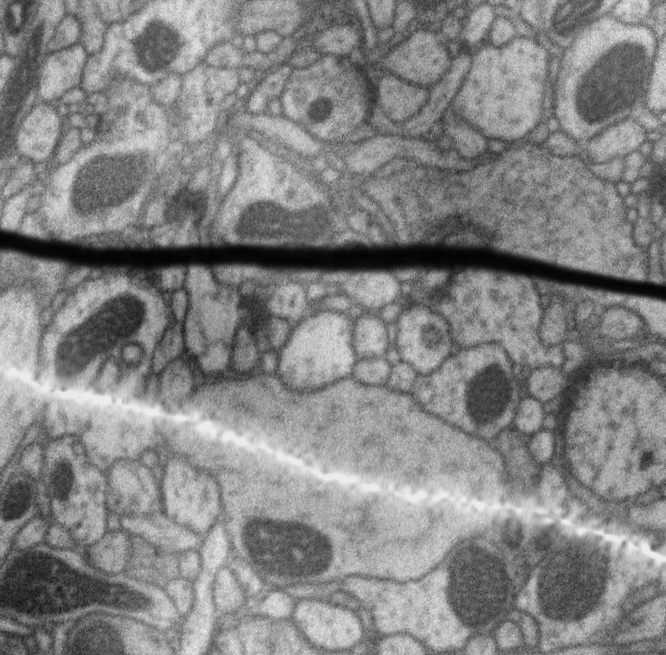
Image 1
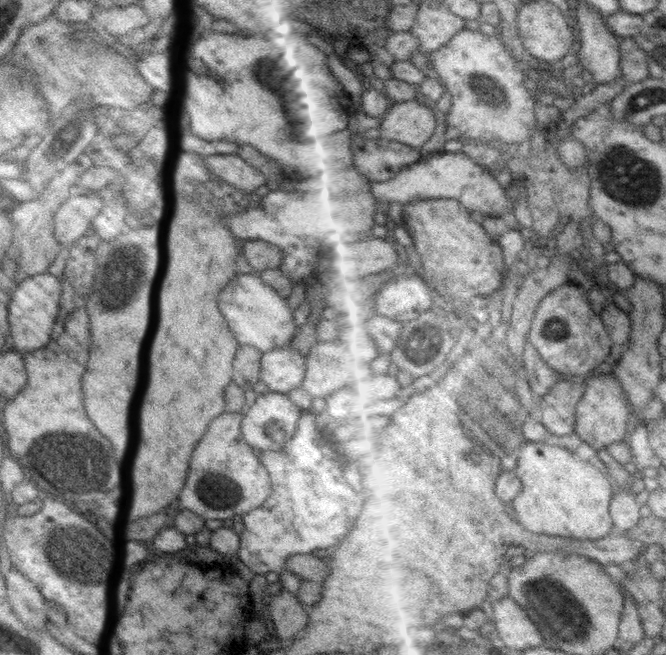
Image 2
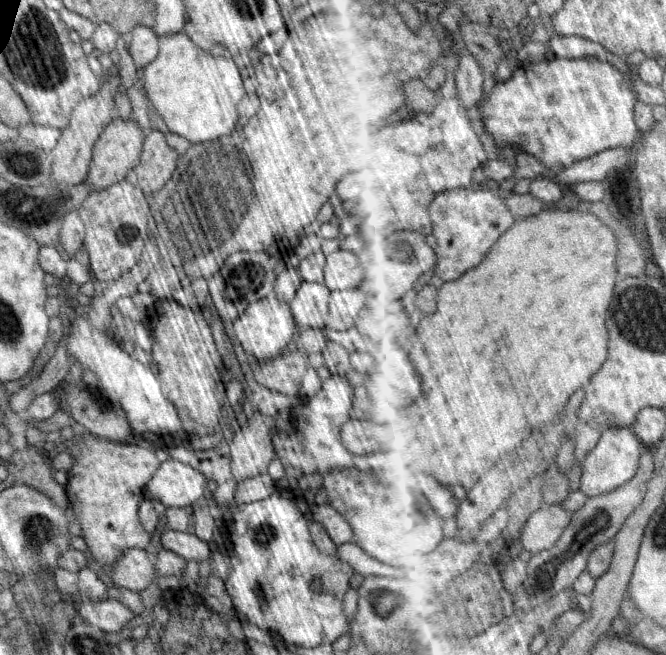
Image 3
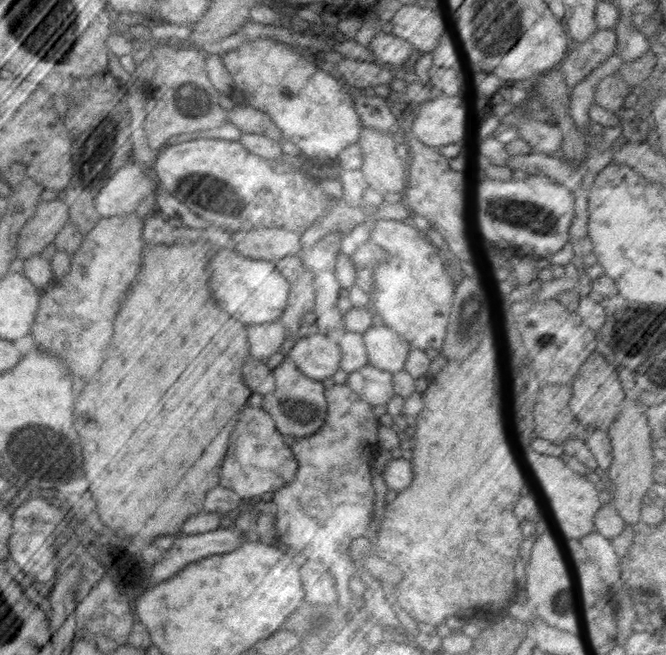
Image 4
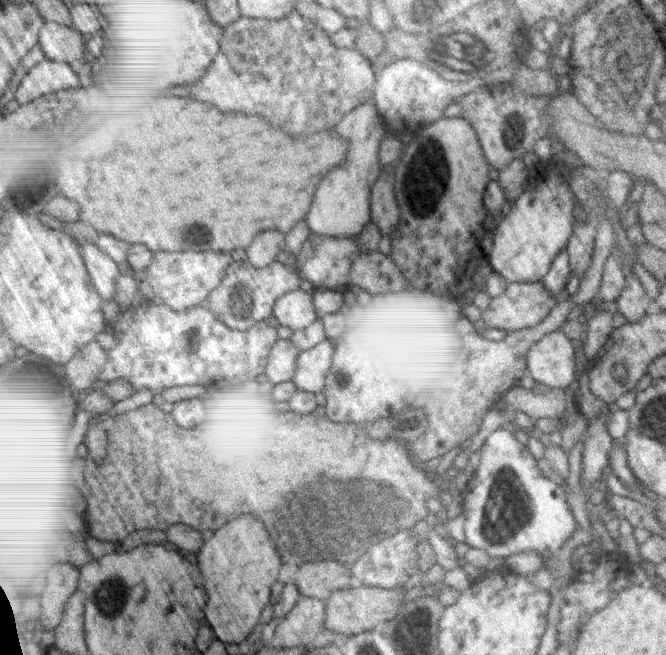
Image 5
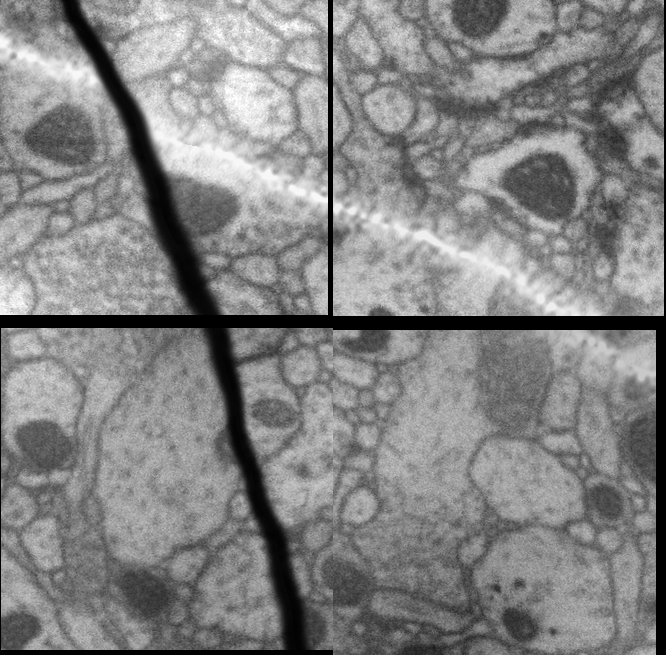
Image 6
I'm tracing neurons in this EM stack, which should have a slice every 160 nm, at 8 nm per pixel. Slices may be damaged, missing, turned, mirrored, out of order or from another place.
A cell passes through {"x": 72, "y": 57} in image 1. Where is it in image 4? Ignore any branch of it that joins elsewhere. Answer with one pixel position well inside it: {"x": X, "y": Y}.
{"x": 581, "y": 6}

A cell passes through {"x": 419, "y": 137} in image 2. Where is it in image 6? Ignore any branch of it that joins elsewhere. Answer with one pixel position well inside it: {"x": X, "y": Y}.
{"x": 390, "y": 110}

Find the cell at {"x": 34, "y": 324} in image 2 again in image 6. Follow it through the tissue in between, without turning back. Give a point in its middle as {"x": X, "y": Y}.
{"x": 9, "y": 302}

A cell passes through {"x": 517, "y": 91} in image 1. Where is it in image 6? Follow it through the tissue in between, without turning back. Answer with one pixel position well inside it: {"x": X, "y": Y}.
{"x": 526, "y": 486}

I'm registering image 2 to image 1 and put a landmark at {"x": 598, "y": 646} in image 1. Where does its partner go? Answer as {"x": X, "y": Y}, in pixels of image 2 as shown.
{"x": 12, "y": 577}

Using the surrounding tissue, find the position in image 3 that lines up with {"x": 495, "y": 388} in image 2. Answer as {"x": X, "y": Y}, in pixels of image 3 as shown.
{"x": 206, "y": 204}

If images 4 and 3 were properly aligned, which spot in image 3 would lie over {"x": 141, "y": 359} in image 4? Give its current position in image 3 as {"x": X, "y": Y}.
{"x": 525, "y": 367}

